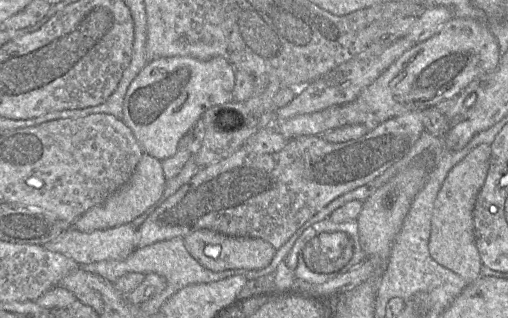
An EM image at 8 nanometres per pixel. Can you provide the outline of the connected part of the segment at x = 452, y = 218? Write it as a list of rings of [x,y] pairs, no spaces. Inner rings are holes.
[[[479,144],[449,171],[432,211],[430,254],[438,264],[458,274],[468,283],[480,276],[482,267],[474,236],[473,210],[487,176],[491,151],[491,144]]]

